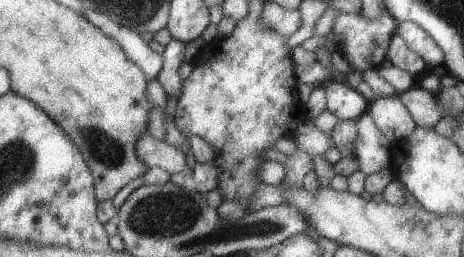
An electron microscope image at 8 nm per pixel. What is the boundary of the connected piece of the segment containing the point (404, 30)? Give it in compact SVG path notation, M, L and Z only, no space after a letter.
M400 22L397 34L406 41L410 49L416 51L427 65L432 67L443 66L445 54L423 28L413 22Z

